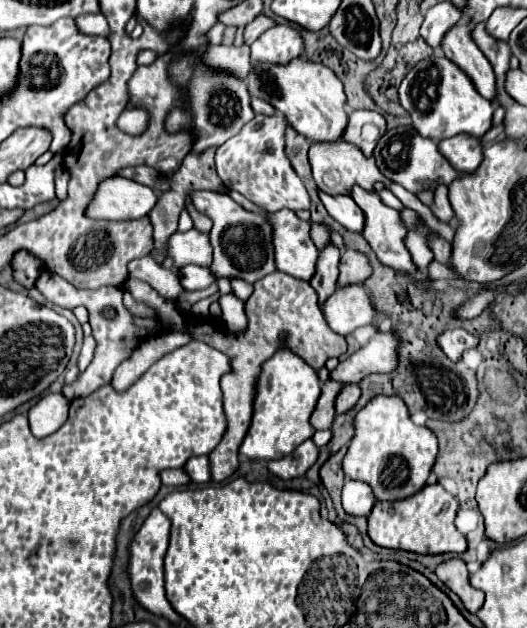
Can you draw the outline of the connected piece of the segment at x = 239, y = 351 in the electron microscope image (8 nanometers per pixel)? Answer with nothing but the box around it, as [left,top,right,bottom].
[129,270,347,482]

